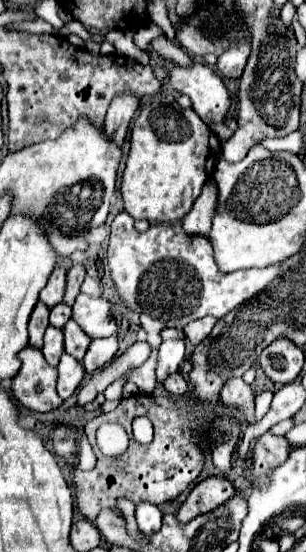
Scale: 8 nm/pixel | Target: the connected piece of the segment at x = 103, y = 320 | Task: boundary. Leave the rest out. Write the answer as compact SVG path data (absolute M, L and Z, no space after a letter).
M78 294L72 306L72 318L92 340L116 334L116 322L110 312L110 302L104 298Z

